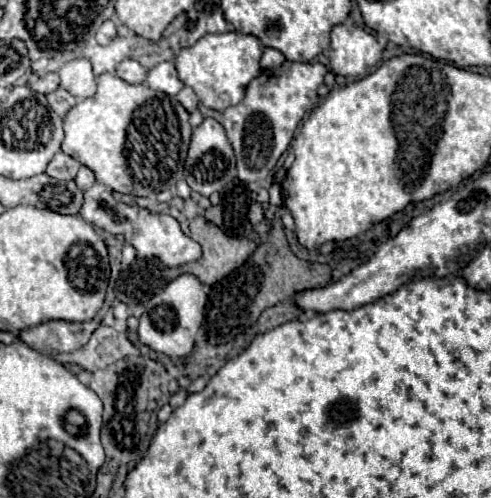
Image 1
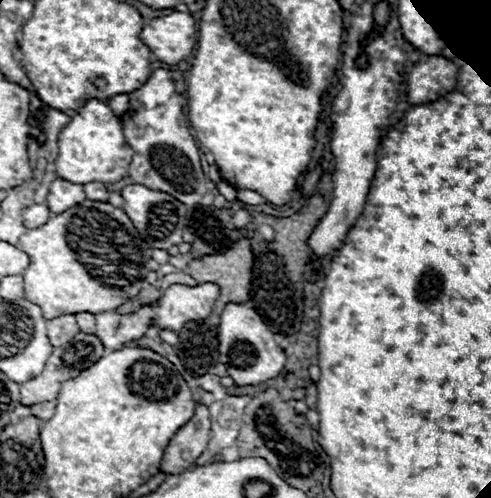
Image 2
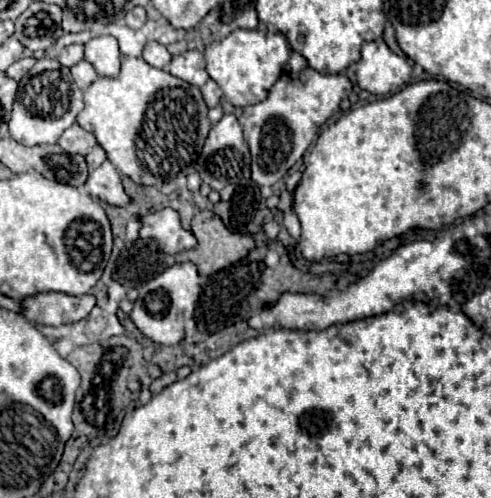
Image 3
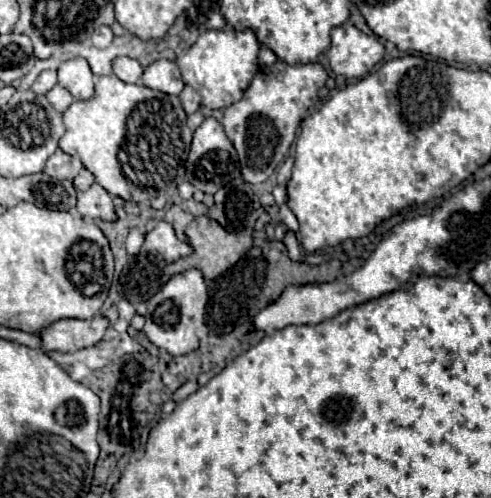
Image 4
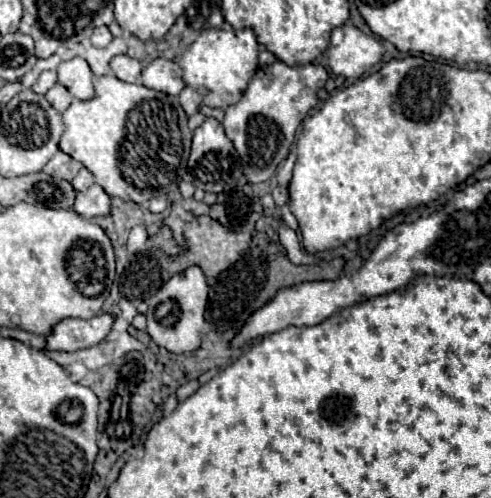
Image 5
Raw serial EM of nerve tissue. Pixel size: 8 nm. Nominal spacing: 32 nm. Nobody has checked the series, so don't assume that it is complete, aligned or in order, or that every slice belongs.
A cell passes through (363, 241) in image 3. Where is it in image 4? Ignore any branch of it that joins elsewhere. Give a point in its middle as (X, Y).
(399, 139)

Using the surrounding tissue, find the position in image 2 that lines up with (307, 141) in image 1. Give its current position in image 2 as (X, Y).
(206, 131)

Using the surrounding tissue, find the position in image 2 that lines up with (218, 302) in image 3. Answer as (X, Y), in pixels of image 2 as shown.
(274, 301)

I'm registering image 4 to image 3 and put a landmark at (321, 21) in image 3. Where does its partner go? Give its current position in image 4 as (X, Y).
(287, 13)

